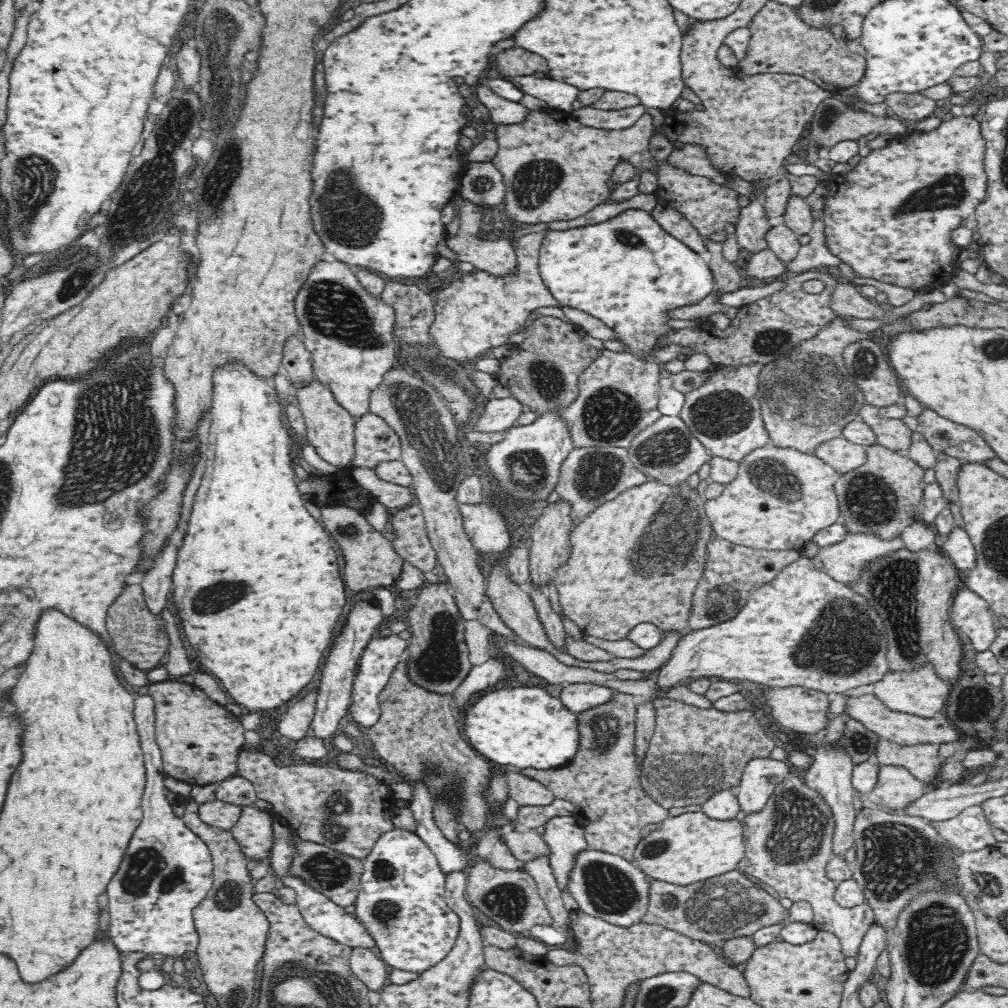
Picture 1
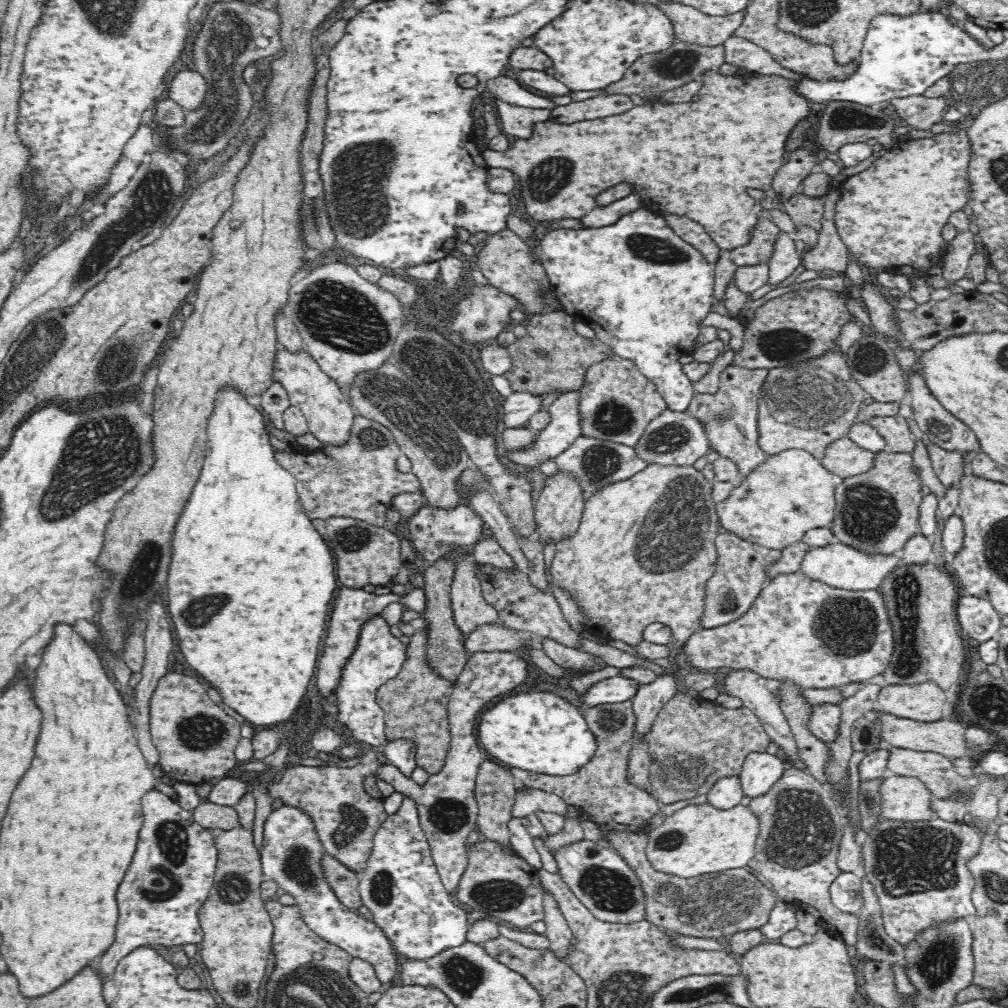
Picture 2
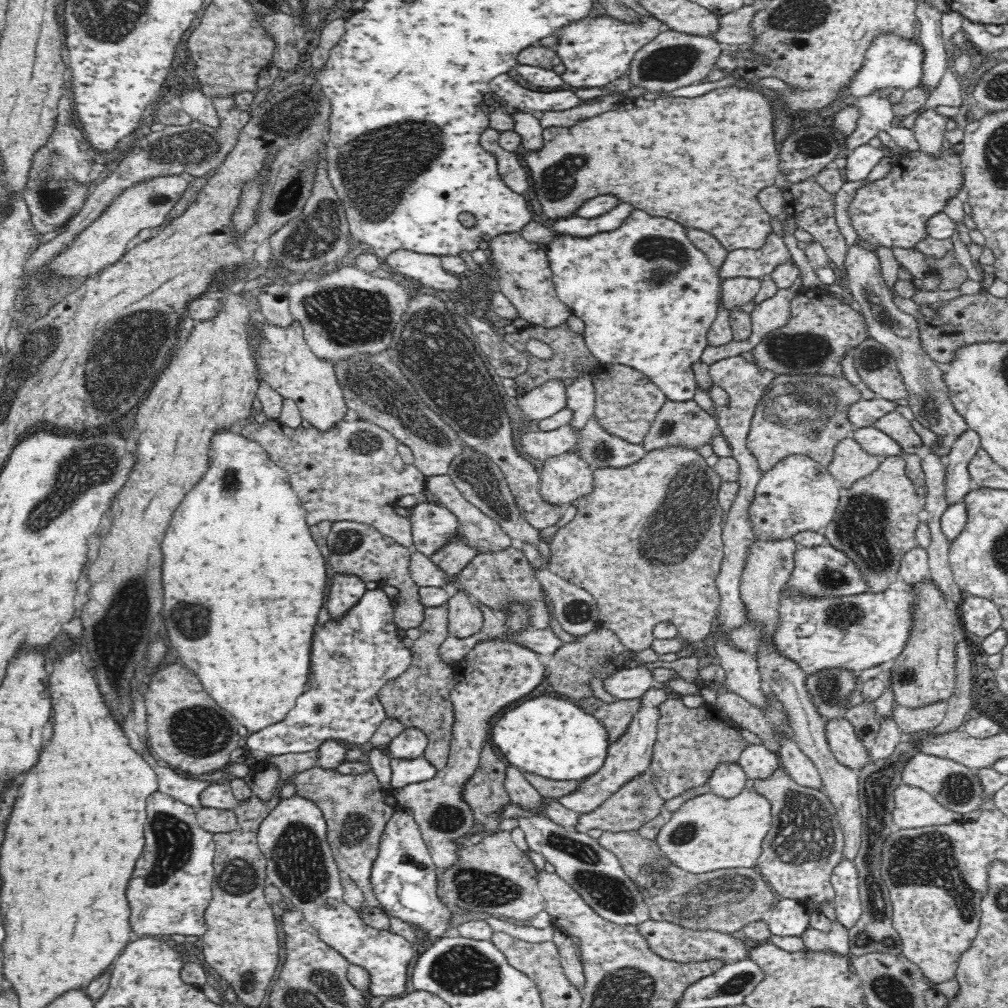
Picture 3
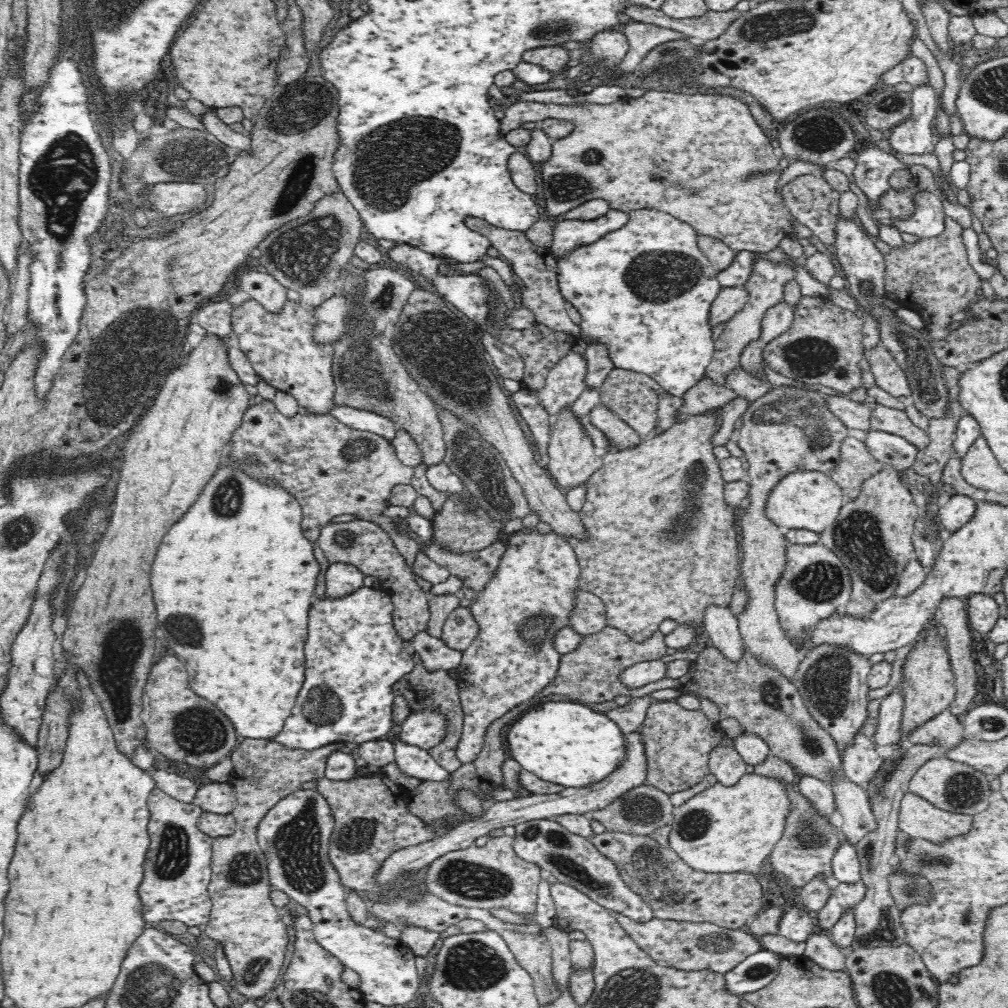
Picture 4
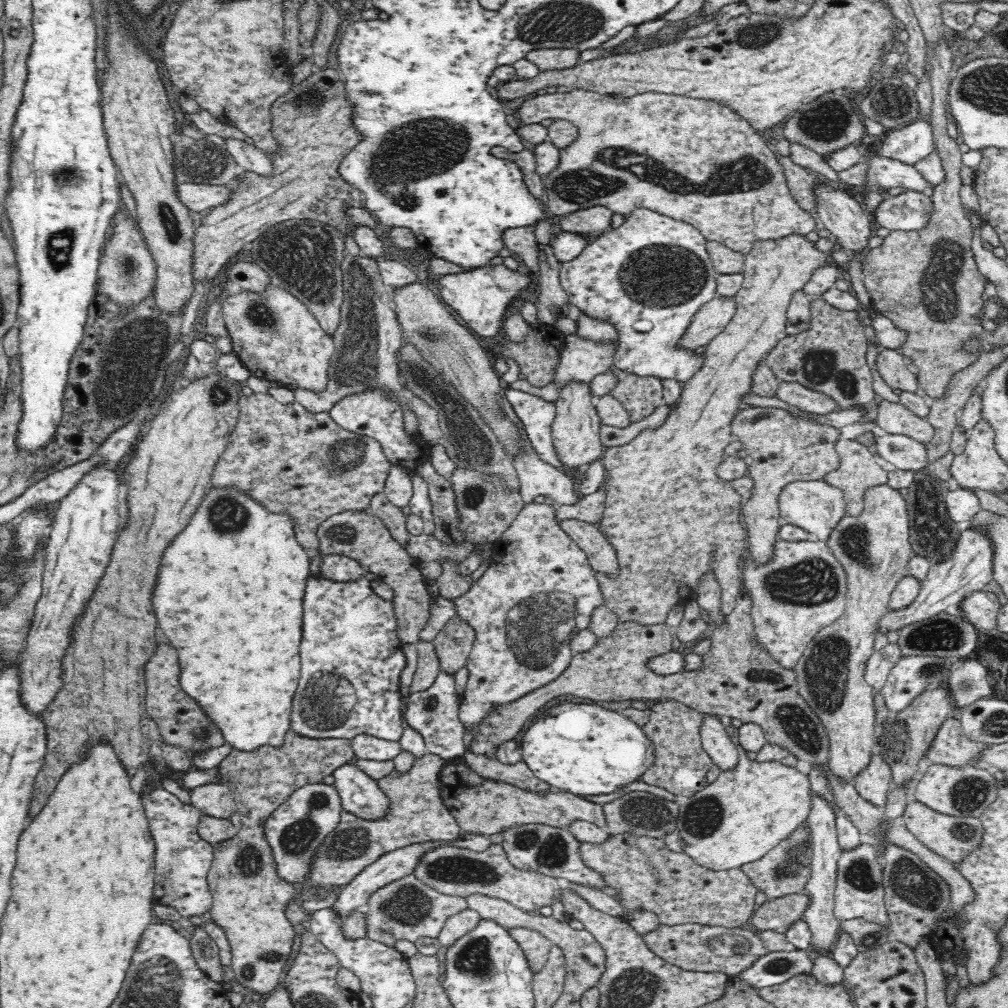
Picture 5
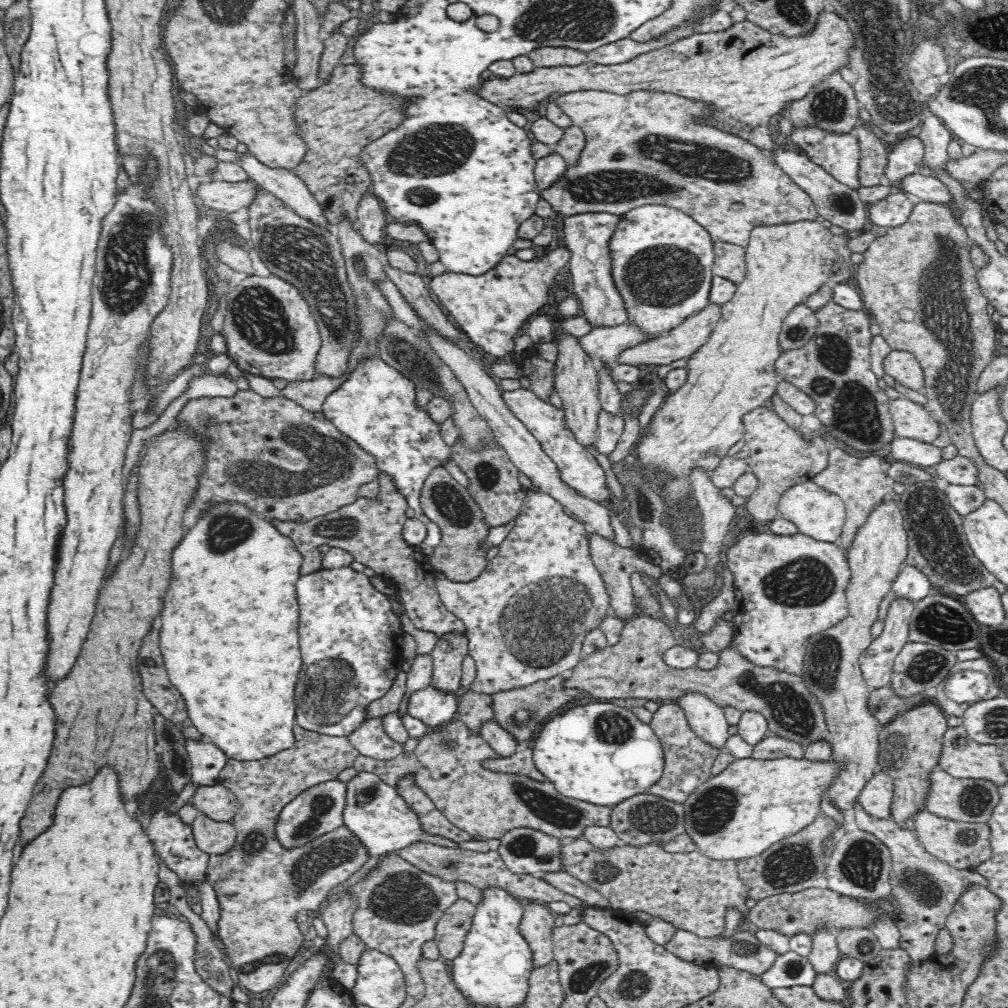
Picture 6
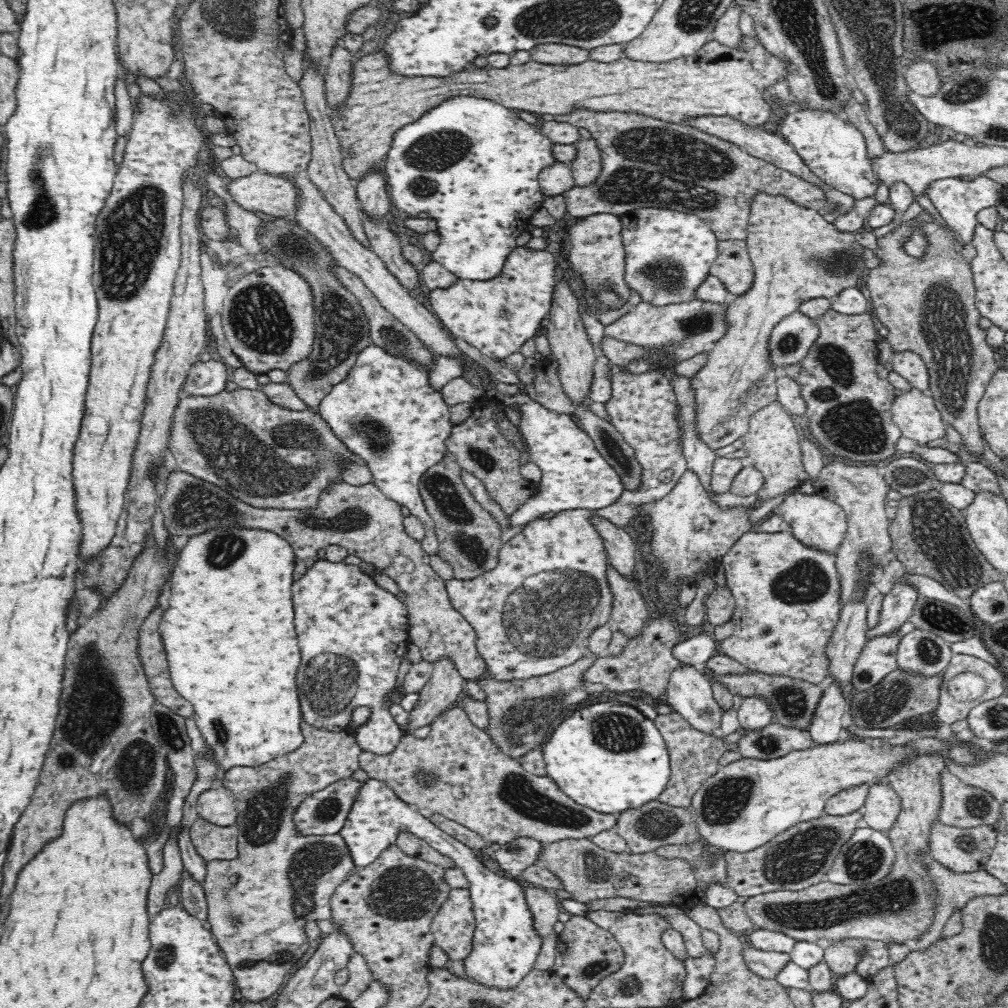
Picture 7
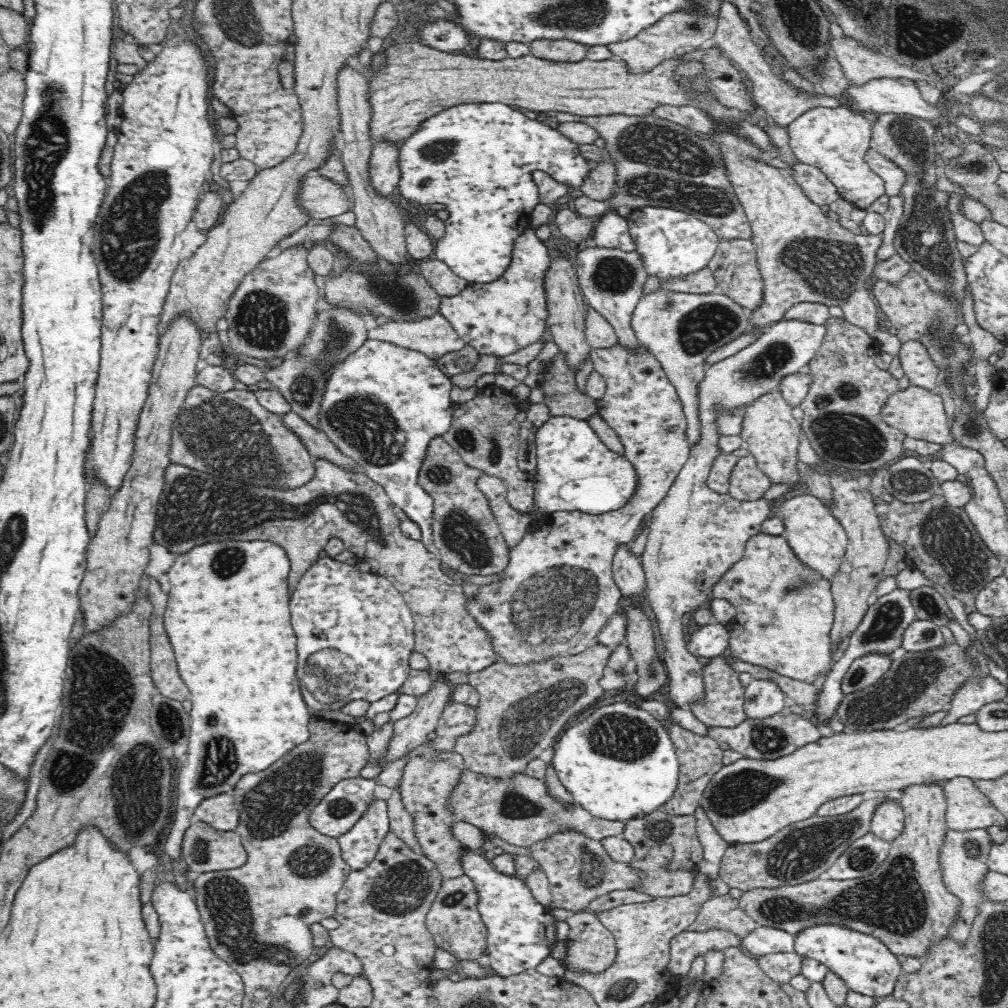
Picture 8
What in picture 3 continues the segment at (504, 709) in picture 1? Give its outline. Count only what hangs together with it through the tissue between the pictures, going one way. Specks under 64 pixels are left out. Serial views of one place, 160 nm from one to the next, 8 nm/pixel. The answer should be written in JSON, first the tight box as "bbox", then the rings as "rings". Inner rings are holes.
{"bbox":[490,694,607,780],"rings":[[[557,694],[540,696],[506,710],[490,727],[491,742],[512,767],[551,780],[581,780],[594,775],[605,762],[607,734],[594,715]]]}

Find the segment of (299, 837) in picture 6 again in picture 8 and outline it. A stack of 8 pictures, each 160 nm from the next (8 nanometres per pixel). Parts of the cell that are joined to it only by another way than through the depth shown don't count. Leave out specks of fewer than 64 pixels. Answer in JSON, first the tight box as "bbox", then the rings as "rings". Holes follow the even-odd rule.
{"bbox":[308,777,376,838],"rings":[[[361,777],[344,779],[334,784],[334,788],[326,792],[318,804],[314,804],[308,823],[326,836],[338,838],[346,834],[375,799],[376,784],[374,779]]]}

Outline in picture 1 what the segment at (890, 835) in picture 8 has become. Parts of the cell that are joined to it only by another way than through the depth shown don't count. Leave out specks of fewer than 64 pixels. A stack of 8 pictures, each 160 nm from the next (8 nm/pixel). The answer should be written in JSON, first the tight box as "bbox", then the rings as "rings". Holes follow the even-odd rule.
{"bbox":[761,687,829,734],"rings":[[[766,687],[761,697],[772,709],[769,715],[792,733],[816,734],[827,728],[829,696],[826,693],[796,687]]]}

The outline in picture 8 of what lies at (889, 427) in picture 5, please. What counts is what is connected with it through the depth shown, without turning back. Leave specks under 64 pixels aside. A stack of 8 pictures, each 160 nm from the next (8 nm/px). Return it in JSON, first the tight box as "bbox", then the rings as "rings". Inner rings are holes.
{"bbox":[881,384,954,445],"rings":[[[911,384],[905,390],[890,395],[881,413],[883,419],[891,427],[901,430],[905,437],[945,445],[953,443],[954,439],[951,435],[951,424],[942,404],[942,397]]]}

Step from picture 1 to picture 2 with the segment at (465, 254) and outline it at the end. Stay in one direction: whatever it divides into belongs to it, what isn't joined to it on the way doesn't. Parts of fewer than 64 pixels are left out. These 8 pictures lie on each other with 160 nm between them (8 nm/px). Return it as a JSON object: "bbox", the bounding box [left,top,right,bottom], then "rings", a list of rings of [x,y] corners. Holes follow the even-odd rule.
{"bbox":[475,229,551,316],"rings":[[[504,229],[492,234],[488,241],[480,243],[475,255],[475,267],[485,275],[489,284],[517,298],[523,304],[522,310],[528,316],[549,311],[548,307],[542,303],[539,291],[551,290],[551,285],[541,261],[536,263],[532,259],[528,242],[516,236],[512,230]]]}

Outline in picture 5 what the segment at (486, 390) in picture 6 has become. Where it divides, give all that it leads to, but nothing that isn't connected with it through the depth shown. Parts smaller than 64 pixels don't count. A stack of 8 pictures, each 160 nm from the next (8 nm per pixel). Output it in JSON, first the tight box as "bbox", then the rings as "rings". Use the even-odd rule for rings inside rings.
{"bbox":[513,447,580,506],"rings":[[[526,447],[514,460],[513,465],[520,479],[520,493],[524,505],[533,502],[536,496],[554,500],[557,506],[574,504],[580,494],[574,482],[555,466],[544,462],[532,447]]]}

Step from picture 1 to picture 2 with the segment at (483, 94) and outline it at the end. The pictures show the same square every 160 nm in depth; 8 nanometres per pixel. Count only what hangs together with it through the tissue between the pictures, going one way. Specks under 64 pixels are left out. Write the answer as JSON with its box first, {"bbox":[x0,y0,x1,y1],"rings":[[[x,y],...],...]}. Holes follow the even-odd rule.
{"bbox":[494,97,552,138],"rings":[[[495,97],[494,101],[496,103],[494,111],[500,118],[503,132],[517,138],[530,138],[534,124],[551,118],[552,108],[538,109],[514,106],[498,97]]]}

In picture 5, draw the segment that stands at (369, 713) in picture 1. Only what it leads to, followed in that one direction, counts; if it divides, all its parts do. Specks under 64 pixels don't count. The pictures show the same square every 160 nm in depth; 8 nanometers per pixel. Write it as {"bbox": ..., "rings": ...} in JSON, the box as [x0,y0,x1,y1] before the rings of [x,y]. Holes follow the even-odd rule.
{"bbox":[289,574,407,761],"rings":[[[318,574],[306,584],[302,632],[302,676],[294,696],[289,729],[311,739],[351,739],[355,760],[392,761],[403,751],[397,741],[405,727],[400,675],[407,665],[397,634],[393,601],[376,594],[364,576],[352,582],[334,582]]]}

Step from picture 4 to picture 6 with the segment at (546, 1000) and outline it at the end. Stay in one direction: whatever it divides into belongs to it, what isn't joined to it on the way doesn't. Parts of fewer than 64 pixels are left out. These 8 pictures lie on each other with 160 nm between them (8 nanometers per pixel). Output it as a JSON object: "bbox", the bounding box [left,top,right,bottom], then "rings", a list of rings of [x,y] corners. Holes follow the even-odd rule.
{"bbox":[518,902,555,970],"rings":[[[528,902],[524,905],[518,930],[532,951],[534,970],[555,959],[554,940],[552,938],[554,918],[555,915],[547,904],[530,904]]]}

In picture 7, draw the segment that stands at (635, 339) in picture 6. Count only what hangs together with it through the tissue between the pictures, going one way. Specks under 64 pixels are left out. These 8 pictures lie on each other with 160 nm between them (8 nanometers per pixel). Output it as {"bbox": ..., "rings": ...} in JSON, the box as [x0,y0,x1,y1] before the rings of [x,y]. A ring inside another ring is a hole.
{"bbox":[604,300,726,366],"rings":[[[689,300],[688,302],[656,307],[641,302],[636,310],[626,313],[609,325],[604,326],[604,337],[610,337],[633,345],[669,350],[670,366],[697,354],[704,353],[714,346],[716,340],[726,332],[726,307],[723,303]]]}

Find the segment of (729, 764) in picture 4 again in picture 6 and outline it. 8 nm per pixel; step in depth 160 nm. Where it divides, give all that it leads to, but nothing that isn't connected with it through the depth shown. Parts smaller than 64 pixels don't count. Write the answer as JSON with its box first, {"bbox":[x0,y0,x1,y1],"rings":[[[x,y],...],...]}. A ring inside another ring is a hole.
{"bbox":[679,694,730,752],"rings":[[[686,694],[679,706],[687,713],[689,725],[700,739],[719,752],[726,752],[725,744],[730,735],[722,708],[702,694]]]}

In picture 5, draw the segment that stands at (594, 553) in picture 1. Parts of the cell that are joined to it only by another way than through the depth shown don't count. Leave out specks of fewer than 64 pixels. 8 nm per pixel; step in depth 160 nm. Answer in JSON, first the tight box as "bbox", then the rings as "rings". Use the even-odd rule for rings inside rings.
{"bbox":[594,235,837,626],"rings":[[[790,235],[789,237],[784,237],[778,240],[765,240],[756,241],[751,248],[751,251],[745,255],[744,268],[743,268],[743,284],[742,289],[734,296],[736,299],[736,312],[732,317],[732,320],[726,325],[726,328],[715,336],[706,346],[703,354],[705,354],[705,363],[701,369],[698,369],[692,378],[687,382],[682,384],[683,389],[679,398],[679,403],[668,415],[668,420],[662,428],[656,428],[654,430],[646,430],[646,432],[640,433],[634,440],[624,444],[622,446],[608,447],[604,450],[602,458],[599,459],[600,464],[604,467],[605,478],[604,481],[598,486],[596,492],[603,492],[605,495],[604,501],[604,511],[602,517],[594,524],[594,527],[598,531],[602,532],[608,543],[614,547],[614,552],[616,553],[616,559],[618,559],[618,574],[606,574],[605,572],[600,572],[599,570],[594,571],[594,577],[598,579],[598,585],[600,585],[600,592],[602,593],[602,602],[611,611],[614,611],[616,617],[618,617],[618,622],[634,622],[640,624],[641,626],[654,626],[655,624],[665,624],[666,616],[668,612],[674,608],[674,606],[683,606],[688,600],[695,598],[697,594],[697,588],[699,583],[703,579],[704,575],[714,575],[716,581],[718,581],[718,588],[721,590],[721,602],[723,614],[730,614],[736,604],[736,596],[738,596],[738,590],[743,584],[743,563],[744,558],[748,555],[748,550],[746,546],[747,531],[745,525],[742,526],[740,523],[740,513],[741,506],[744,501],[740,498],[740,495],[734,490],[731,484],[722,480],[717,475],[717,466],[723,461],[726,454],[724,453],[724,448],[728,446],[730,442],[731,423],[733,422],[734,416],[741,409],[740,396],[748,394],[751,392],[750,380],[752,380],[752,374],[756,370],[756,364],[763,360],[774,348],[774,346],[779,342],[781,336],[784,333],[785,326],[787,323],[787,308],[789,307],[790,298],[794,295],[794,292],[803,289],[810,280],[812,272],[822,266],[822,264],[835,262],[837,257],[834,253],[820,252],[814,247],[814,243],[808,241],[802,235]]]}

